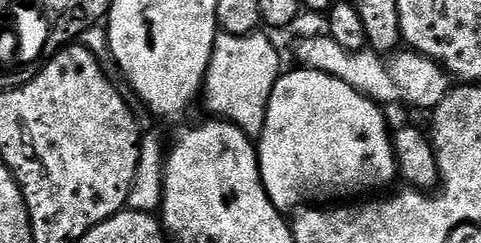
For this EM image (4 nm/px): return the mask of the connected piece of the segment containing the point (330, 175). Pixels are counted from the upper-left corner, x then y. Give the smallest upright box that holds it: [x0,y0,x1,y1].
[258,66,398,210]

